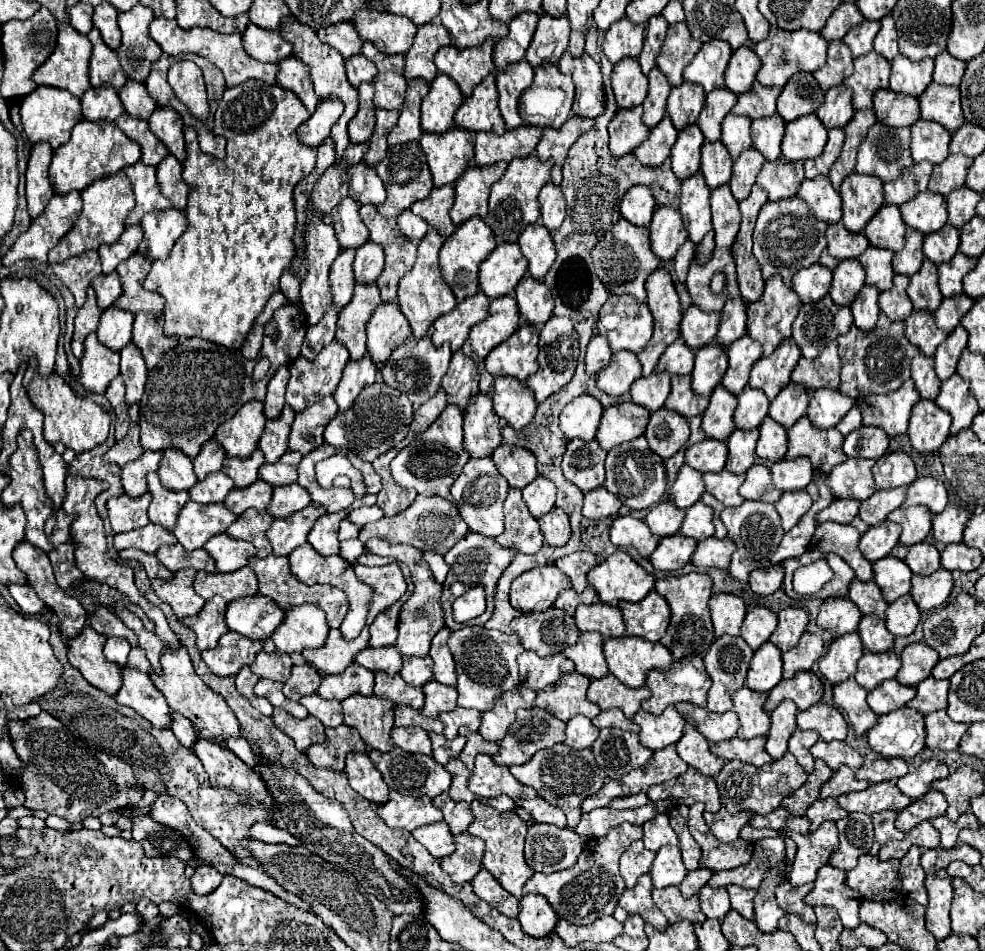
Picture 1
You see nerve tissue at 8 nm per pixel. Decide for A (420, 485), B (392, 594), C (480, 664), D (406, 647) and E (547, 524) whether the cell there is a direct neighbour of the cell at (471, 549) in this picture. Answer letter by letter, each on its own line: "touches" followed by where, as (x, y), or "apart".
A: apart
B: apart
C: touches (473, 626)
D: touches (441, 606)
E: apart

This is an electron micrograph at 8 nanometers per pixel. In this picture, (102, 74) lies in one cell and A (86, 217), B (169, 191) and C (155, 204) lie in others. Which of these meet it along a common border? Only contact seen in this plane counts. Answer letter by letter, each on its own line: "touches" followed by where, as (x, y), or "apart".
A: apart
B: apart
C: apart

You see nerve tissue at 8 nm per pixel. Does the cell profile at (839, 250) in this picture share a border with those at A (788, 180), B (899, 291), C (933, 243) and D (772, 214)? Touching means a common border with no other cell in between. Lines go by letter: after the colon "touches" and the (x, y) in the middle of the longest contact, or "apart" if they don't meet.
A: apart
B: apart
C: apart
D: touches (826, 237)

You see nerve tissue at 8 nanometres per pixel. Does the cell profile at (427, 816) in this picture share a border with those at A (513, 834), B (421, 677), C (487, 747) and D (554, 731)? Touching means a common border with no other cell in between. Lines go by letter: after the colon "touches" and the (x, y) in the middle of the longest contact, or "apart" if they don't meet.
A: apart
B: apart
C: apart
D: apart

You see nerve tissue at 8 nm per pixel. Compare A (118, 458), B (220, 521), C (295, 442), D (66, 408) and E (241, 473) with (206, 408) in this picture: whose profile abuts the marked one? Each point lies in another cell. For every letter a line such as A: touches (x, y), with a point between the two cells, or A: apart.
A: touches (140, 428)
B: apart
C: apart
D: apart
E: apart

